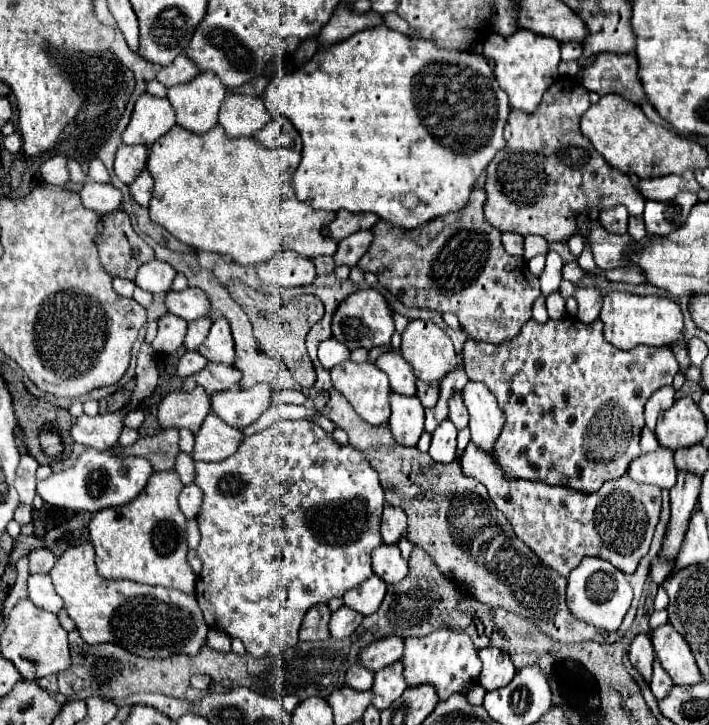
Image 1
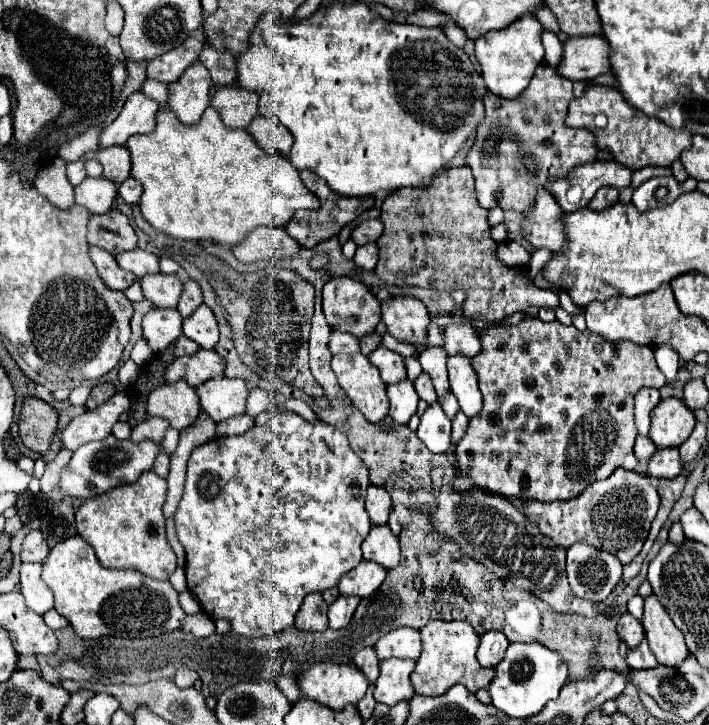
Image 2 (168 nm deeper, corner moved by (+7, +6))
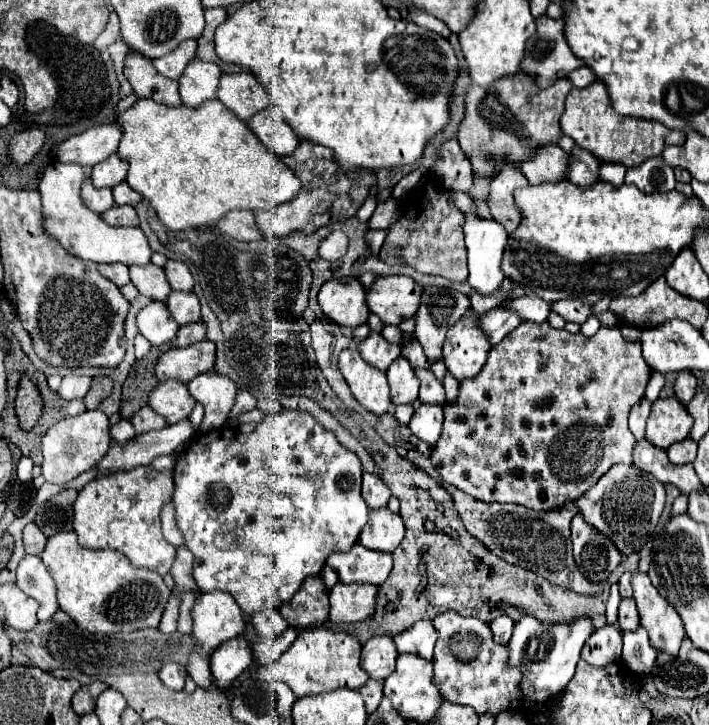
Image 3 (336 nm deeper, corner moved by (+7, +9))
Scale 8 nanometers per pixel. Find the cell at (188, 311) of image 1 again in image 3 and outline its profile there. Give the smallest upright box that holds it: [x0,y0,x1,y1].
[129,265,171,301]

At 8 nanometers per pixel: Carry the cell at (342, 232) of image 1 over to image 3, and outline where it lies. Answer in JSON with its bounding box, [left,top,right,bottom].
[255,141,377,237]

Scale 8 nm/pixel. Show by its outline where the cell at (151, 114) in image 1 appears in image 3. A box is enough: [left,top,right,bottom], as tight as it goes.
[59,121,123,167]

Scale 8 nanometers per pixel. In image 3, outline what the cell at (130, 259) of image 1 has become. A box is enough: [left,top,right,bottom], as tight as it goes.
[101,205,139,227]

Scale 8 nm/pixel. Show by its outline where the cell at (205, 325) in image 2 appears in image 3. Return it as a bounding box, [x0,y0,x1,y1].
[167,291,201,325]

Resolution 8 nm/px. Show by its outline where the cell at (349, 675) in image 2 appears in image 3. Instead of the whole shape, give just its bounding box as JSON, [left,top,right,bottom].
[253,627,367,697]

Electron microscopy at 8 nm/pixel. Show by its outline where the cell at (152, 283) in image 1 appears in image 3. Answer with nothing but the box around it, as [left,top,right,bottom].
[39,163,151,265]

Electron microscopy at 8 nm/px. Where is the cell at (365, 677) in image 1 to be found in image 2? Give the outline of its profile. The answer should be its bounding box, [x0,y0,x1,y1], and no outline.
[353,648,379,682]

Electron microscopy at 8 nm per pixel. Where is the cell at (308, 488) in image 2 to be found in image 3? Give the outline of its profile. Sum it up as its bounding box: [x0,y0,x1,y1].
[173,409,369,617]

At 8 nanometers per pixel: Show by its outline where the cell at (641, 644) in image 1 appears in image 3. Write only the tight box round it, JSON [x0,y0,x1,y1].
[617,599,641,631]

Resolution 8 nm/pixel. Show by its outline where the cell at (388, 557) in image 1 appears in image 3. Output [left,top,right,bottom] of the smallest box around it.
[359,507,405,553]

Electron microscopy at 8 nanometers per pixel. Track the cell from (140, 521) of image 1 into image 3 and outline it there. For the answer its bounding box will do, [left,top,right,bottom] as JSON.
[73,467,175,575]

